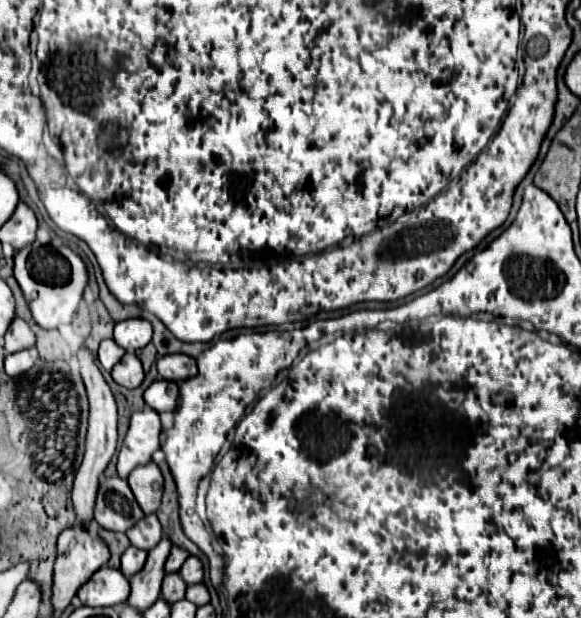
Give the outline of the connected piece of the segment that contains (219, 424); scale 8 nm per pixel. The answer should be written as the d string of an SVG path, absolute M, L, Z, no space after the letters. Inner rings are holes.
M319 321L315 323L315 327L299 331L253 332L239 335L229 341L221 339L197 357L199 373L181 385L181 403L175 411L175 425L167 433L163 451L179 489L183 531L207 555L210 580L216 589L222 588L224 562L222 556L213 549L212 533L195 512L199 481L211 472L213 463L227 439L227 433L233 429L233 421L239 421L247 407L259 399L257 395L273 385L281 369L293 367L291 363L295 361L299 351L309 341L317 339L317 329L323 331L323 335L327 331L337 331L339 321Z

